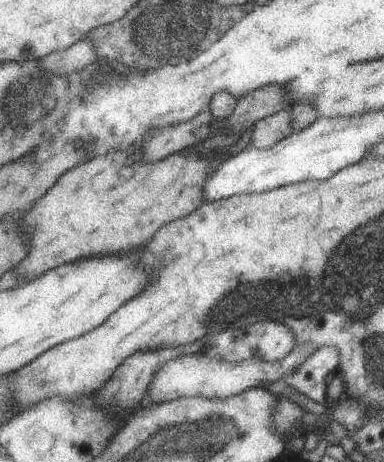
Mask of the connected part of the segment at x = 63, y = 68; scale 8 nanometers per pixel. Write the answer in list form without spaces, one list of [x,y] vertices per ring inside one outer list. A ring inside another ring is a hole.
[[[82,38],[65,50],[49,53],[40,59],[39,65],[56,75],[65,75],[94,64],[97,53],[90,38]]]

